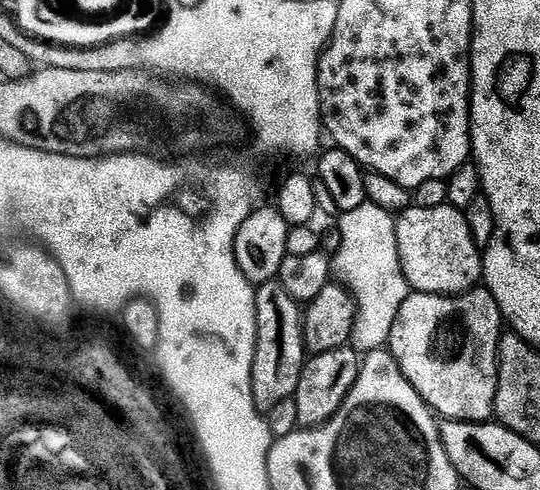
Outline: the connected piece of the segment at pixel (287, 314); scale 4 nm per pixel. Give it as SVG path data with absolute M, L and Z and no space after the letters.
M278 278L257 285L254 301L258 337L252 362L252 394L254 405L268 414L276 406L276 402L294 397L296 386L300 386L300 374L308 359L304 308Z

